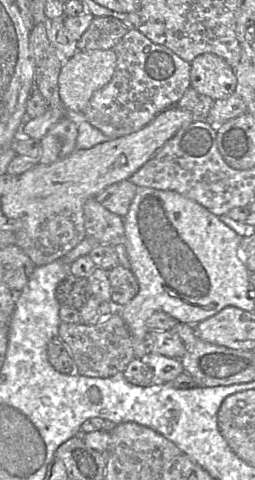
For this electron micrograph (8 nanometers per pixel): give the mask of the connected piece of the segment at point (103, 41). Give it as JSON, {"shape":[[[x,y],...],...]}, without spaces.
{"shape":[[[112,16],[94,17],[78,40],[77,51],[110,50],[131,28]]]}

